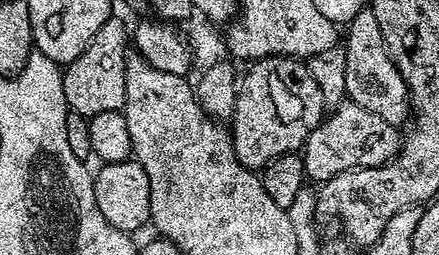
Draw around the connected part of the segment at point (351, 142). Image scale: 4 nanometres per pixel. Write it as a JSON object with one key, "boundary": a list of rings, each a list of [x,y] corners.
{"boundary":[[[345,100],[331,109],[306,137],[300,157],[307,177],[321,184],[340,172],[382,166],[392,161],[402,147],[402,140],[399,127],[388,124],[388,120],[376,116],[376,112],[368,112],[368,108],[360,108],[360,104]]]}

